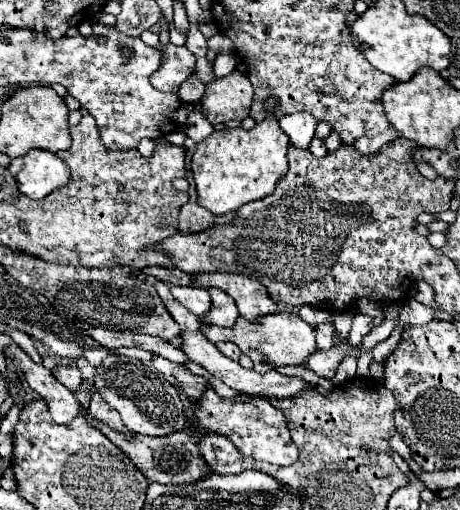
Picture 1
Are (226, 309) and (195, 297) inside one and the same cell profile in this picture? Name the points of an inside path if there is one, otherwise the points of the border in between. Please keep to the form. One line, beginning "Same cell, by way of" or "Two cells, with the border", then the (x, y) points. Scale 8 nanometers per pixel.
Two cells, with the border (201, 317), (203, 315), (206, 315), (206, 312), (209, 312), (210, 308), (212, 307), (212, 299), (210, 293), (208, 292), (208, 289)

